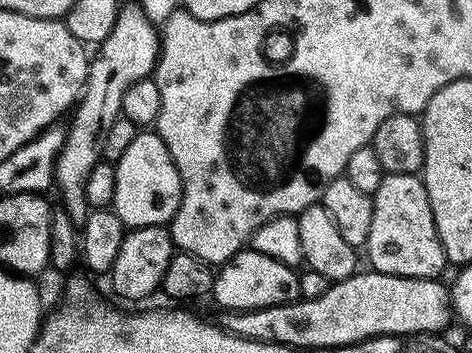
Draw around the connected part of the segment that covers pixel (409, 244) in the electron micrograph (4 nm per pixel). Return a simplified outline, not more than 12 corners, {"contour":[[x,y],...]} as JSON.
{"contour":[[387,173],[365,249],[400,277],[441,261],[427,188]]}

